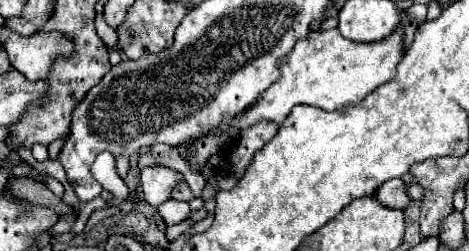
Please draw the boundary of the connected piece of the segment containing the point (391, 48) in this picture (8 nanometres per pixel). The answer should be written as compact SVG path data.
M404 22L398 24L392 36L374 44L350 42L348 38L340 36L338 28L324 32L316 30L312 32L310 40L298 42L296 48L288 54L288 60L282 64L282 78L262 94L262 102L258 102L254 108L250 108L246 114L238 118L224 120L220 124L220 130L226 132L230 124L242 130L258 120L274 120L282 124L296 104L310 104L322 110L336 110L346 104L356 104L394 76L394 70L402 60L402 56L404 56Z

